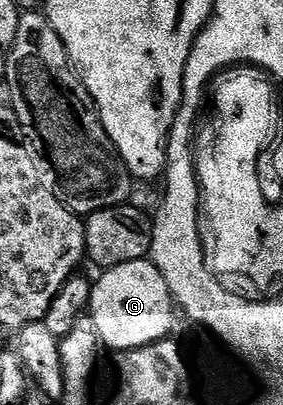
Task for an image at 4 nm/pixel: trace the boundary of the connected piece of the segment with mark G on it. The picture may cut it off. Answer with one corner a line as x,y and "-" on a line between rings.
150,259
137,262
125,262
121,266
113,266
102,273
98,281
94,281
91,290
89,316
95,319
94,335
104,344
115,348
116,353
127,352
131,348
143,348
146,344
156,344
158,340
166,340
172,335
171,327
175,324
177,305
171,295
169,286

